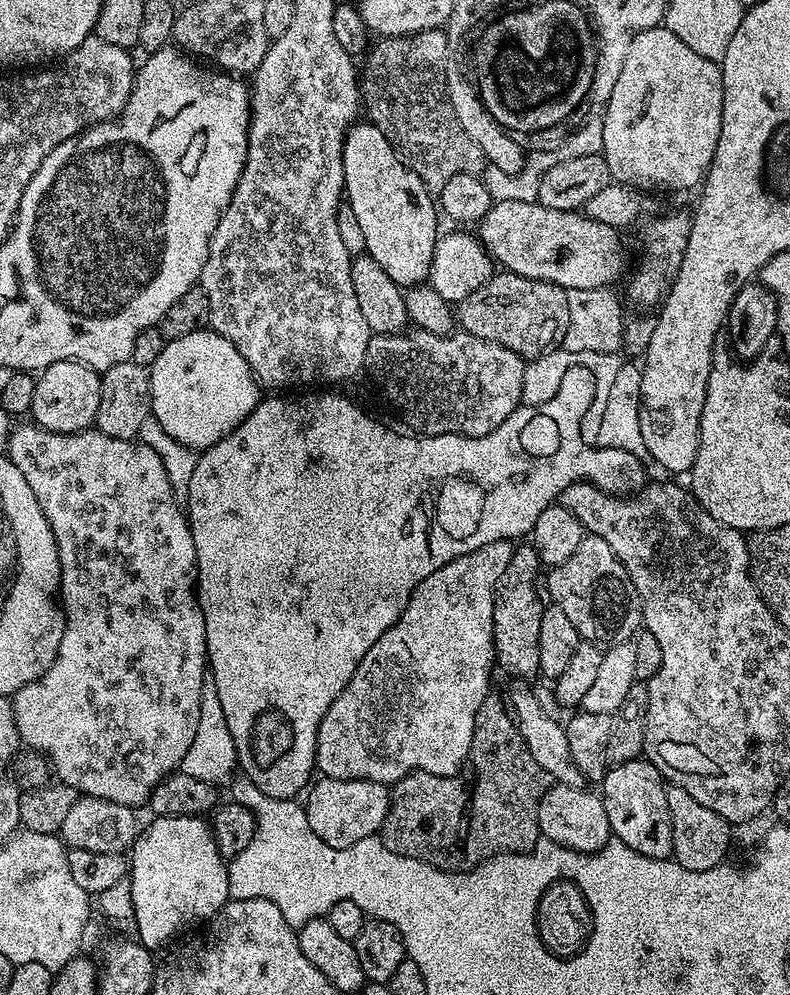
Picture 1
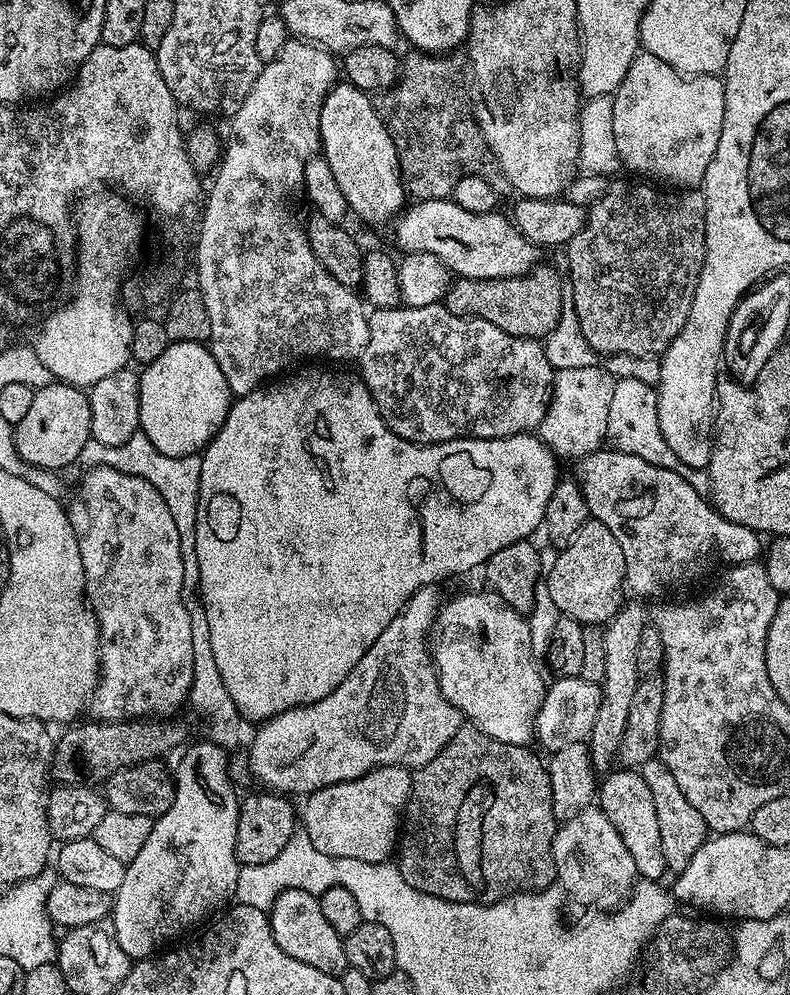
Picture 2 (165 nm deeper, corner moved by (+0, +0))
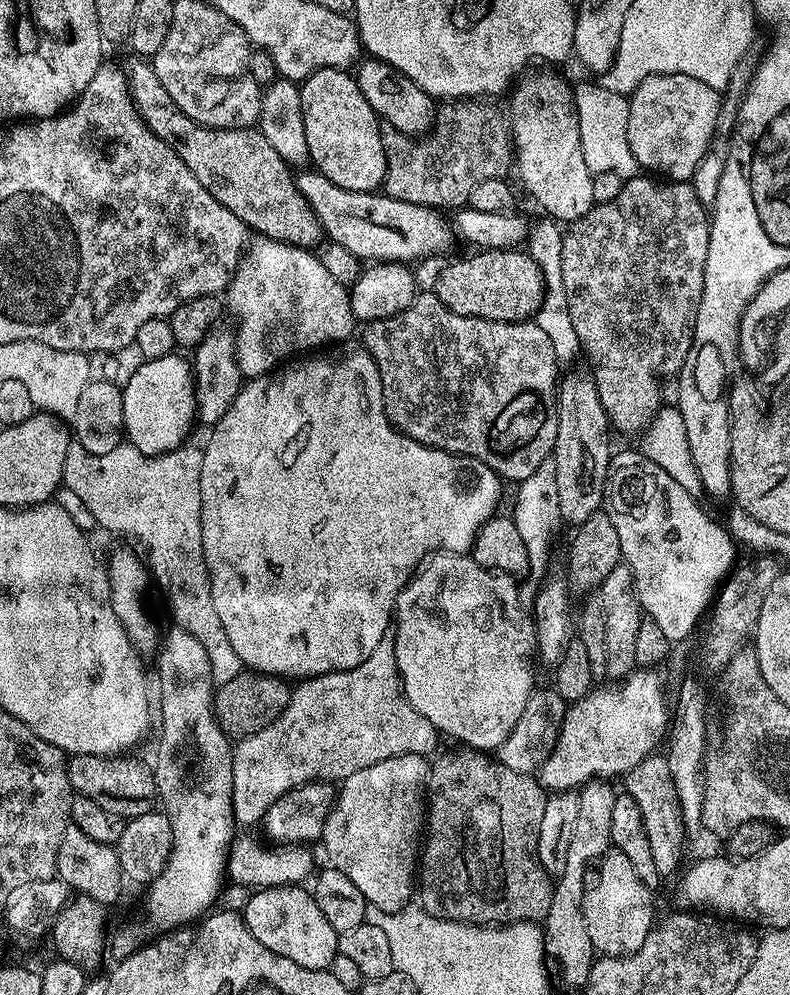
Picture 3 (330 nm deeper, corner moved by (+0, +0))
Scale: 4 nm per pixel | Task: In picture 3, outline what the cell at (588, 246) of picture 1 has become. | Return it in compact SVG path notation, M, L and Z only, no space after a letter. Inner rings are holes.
M315 170L304 172L295 177L296 189L302 194L314 212L318 222L324 227L325 237L331 243L338 246L346 246L350 254L354 254L361 262L412 262L408 260L420 260L423 256L436 256L444 252L454 241L454 233L446 223L439 211L426 206L418 206L414 202L402 202L398 198L387 194L375 192L359 192L358 190L346 190L330 178Z

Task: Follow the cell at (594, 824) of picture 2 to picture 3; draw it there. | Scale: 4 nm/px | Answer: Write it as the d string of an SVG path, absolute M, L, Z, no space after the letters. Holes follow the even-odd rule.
M615 850L605 852L584 889L584 917L593 949L606 956L628 956L638 951L654 927L652 896L653 889L647 888L642 878L634 874L634 866L630 866L626 854Z

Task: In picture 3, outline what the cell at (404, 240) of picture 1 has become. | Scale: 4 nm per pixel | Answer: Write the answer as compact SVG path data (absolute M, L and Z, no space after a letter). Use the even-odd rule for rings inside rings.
M319 68L299 85L299 89L308 159L315 171L346 190L377 191L383 185L386 174L386 154L380 137L381 121L370 102L362 98L362 90L355 79L338 68Z

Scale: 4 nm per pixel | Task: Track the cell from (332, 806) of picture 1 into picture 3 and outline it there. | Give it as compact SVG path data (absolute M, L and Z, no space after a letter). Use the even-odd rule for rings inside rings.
M402 754L374 762L358 774L350 774L339 785L336 793L336 805L326 818L322 837L327 863L337 868L368 899L369 905L382 913L399 913L409 907L414 896L414 881L418 876L418 853L422 848L422 829L426 824L426 789L428 787L428 756Z

